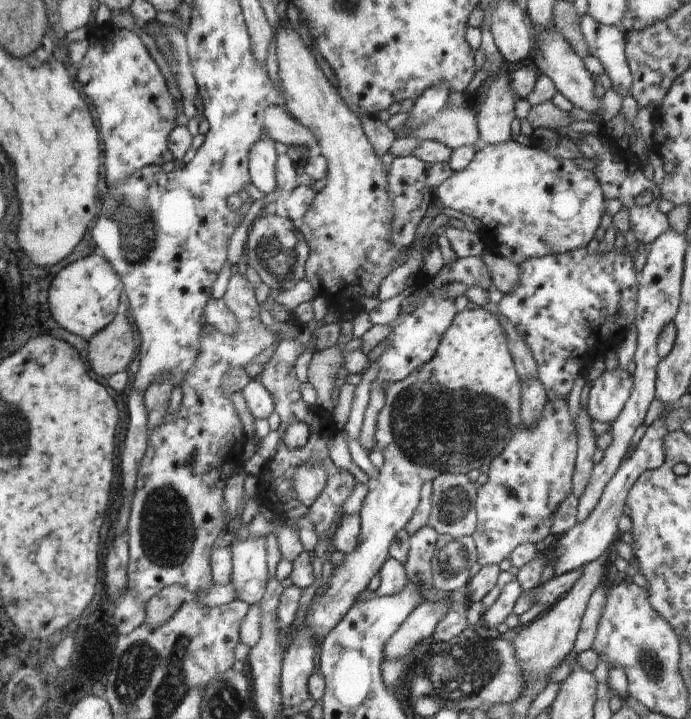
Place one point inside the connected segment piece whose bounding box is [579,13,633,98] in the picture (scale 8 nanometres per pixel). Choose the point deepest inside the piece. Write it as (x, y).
(607, 43)

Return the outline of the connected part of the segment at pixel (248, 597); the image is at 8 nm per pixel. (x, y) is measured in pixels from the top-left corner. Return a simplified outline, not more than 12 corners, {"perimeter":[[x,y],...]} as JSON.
{"perimeter":[[264,538],[234,539],[232,585],[260,603],[269,580]]}

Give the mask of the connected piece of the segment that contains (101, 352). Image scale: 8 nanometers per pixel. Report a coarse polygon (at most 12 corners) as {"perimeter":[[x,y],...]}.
{"perimeter":[[127,316],[88,340],[102,378],[127,371],[138,354]]}

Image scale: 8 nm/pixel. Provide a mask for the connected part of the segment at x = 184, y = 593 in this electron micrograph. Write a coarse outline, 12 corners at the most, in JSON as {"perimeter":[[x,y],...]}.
{"perimeter":[[178,584],[146,603],[150,629],[166,624],[194,595]]}

